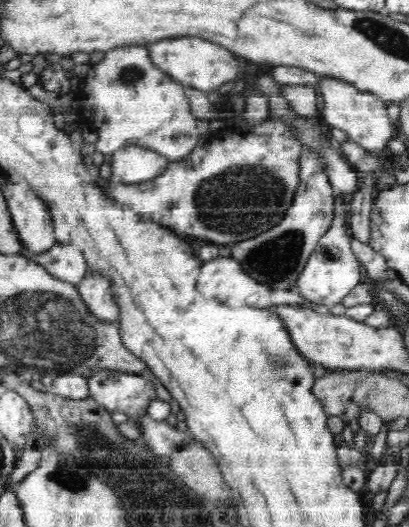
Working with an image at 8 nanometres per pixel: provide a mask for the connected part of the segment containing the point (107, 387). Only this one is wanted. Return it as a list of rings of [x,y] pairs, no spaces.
[[[103,369],[88,378],[90,397],[109,412],[123,412],[130,420],[147,414],[147,408],[157,399],[153,381],[140,374]]]

